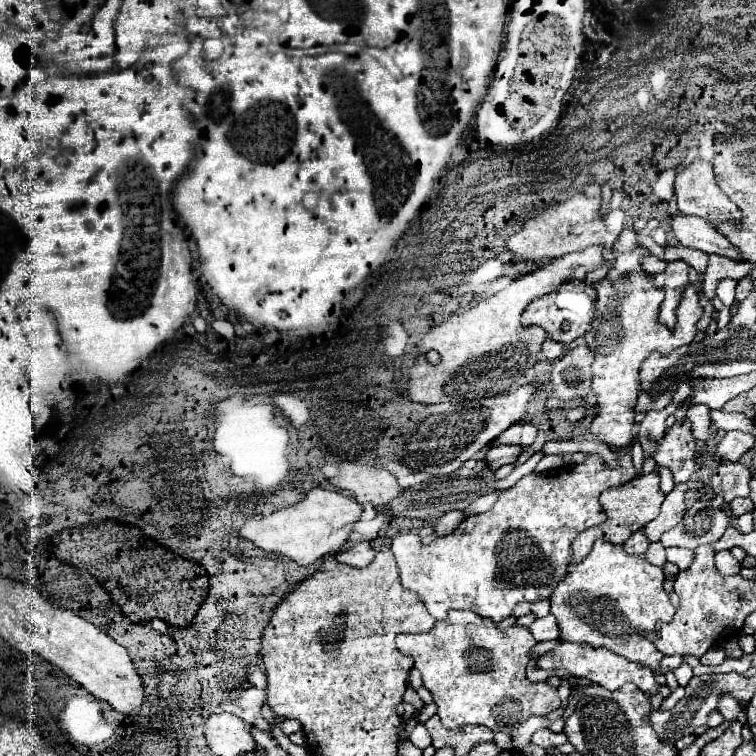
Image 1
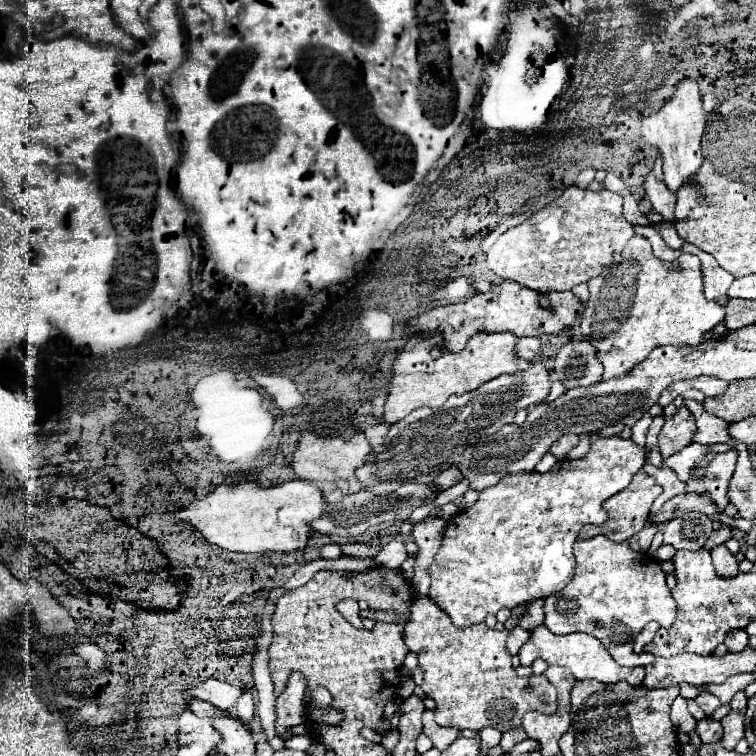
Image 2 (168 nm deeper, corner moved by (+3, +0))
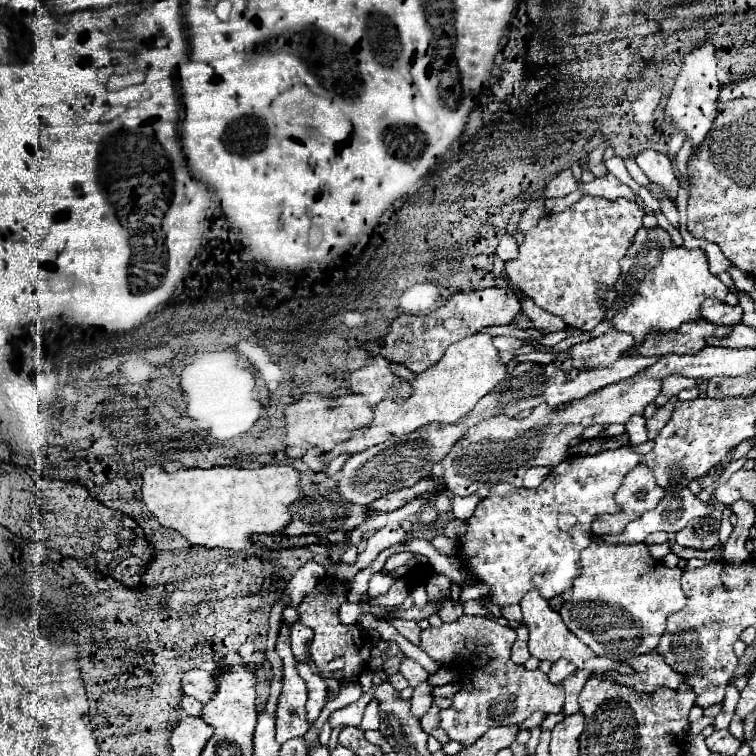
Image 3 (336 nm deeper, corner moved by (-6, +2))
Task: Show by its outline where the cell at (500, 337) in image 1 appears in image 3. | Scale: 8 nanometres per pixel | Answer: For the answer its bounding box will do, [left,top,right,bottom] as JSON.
[326,334,508,460]

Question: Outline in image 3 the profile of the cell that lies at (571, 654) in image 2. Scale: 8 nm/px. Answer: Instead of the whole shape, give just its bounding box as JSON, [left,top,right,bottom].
[520,590,634,676]

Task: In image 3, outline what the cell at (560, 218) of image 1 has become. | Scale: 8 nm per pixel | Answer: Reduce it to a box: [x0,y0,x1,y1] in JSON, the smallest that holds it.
[504,194,644,330]

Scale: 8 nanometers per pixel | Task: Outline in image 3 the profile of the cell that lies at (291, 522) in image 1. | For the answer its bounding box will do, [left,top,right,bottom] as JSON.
[142,462,304,550]

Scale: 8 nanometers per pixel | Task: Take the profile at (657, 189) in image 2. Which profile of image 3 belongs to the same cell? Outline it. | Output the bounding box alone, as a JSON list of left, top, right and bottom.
[636,150,678,200]

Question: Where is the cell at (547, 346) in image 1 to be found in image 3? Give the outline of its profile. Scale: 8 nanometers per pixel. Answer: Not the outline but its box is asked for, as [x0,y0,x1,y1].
[494,336,522,350]

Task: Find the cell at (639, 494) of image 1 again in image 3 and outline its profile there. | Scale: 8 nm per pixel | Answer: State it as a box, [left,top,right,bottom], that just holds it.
[592,464,664,534]

